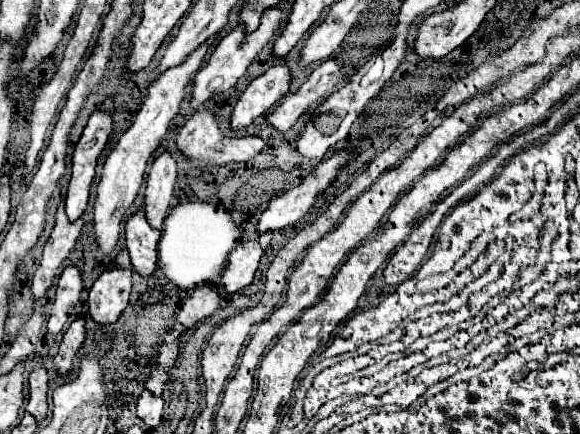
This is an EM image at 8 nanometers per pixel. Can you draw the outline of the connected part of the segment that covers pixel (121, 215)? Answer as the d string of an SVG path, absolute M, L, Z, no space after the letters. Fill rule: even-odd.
M215 37L211 41L207 41L207 45L201 45L197 49L197 53L193 53L183 65L167 69L149 87L147 99L145 99L135 123L127 129L127 133L121 135L119 143L115 145L111 155L107 157L105 165L103 165L103 171L101 171L101 179L97 183L97 199L95 199L95 207L93 207L93 237L95 237L95 243L97 243L97 247L103 255L111 255L111 251L117 247L119 233L121 233L121 223L125 219L125 211L133 205L133 201L137 197L137 191L139 191L143 175L145 175L147 161L155 153L155 149L159 147L161 139L165 137L171 119L179 111L179 103L183 99L185 87L189 85L191 77L199 71L201 63L205 59L205 53L207 53L207 49L211 47L213 41L215 41Z

